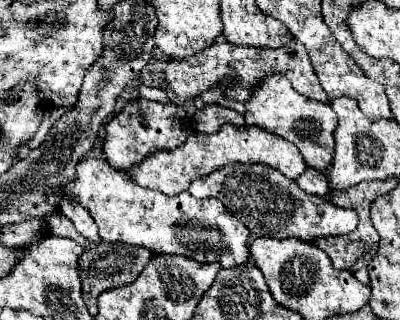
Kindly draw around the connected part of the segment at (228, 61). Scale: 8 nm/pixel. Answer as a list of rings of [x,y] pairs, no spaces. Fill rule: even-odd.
[[[217,40],[213,46],[205,48],[203,52],[189,56],[187,60],[171,60],[165,74],[167,74],[167,82],[169,88],[185,102],[185,100],[193,100],[199,92],[203,92],[205,88],[219,84],[219,82],[227,82],[231,88],[227,88],[227,96],[239,102],[245,102],[247,96],[251,94],[251,88],[255,84],[259,84],[259,80],[271,72],[283,72],[293,88],[313,100],[319,102],[329,102],[327,94],[323,92],[319,78],[315,76],[307,50],[303,48],[303,44],[299,44],[299,40],[291,40],[281,48],[261,48],[261,46],[235,46],[229,44],[227,40]]]

